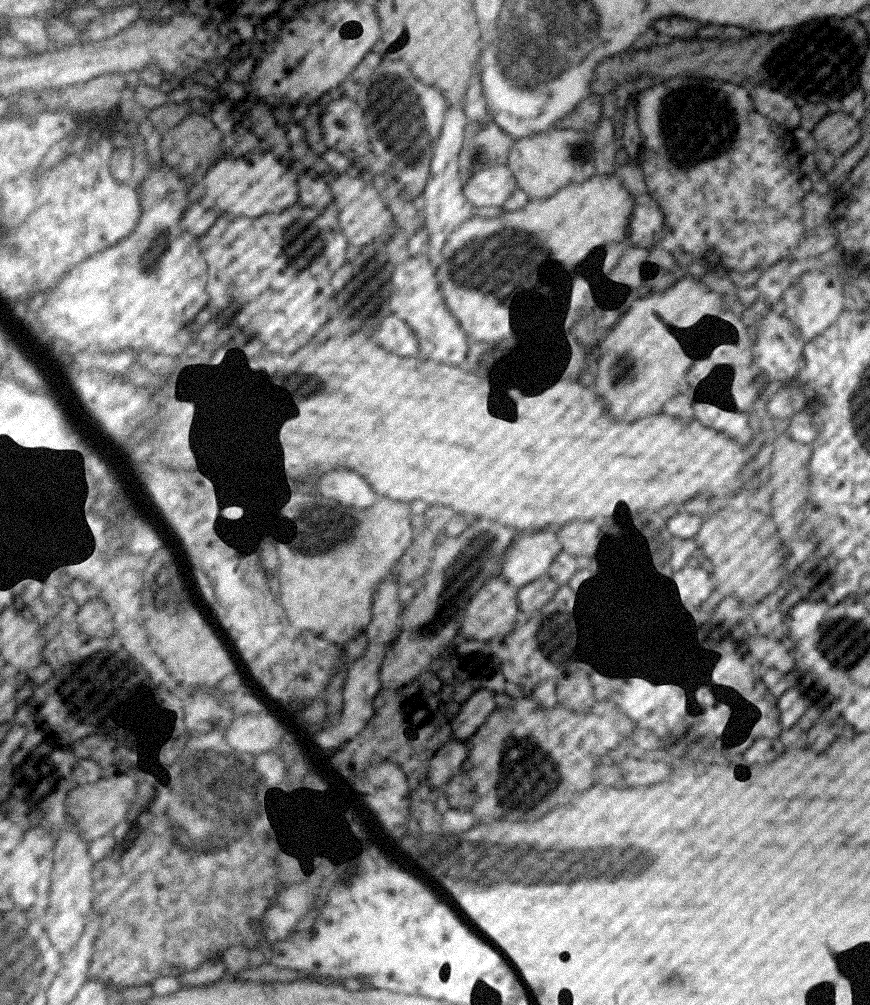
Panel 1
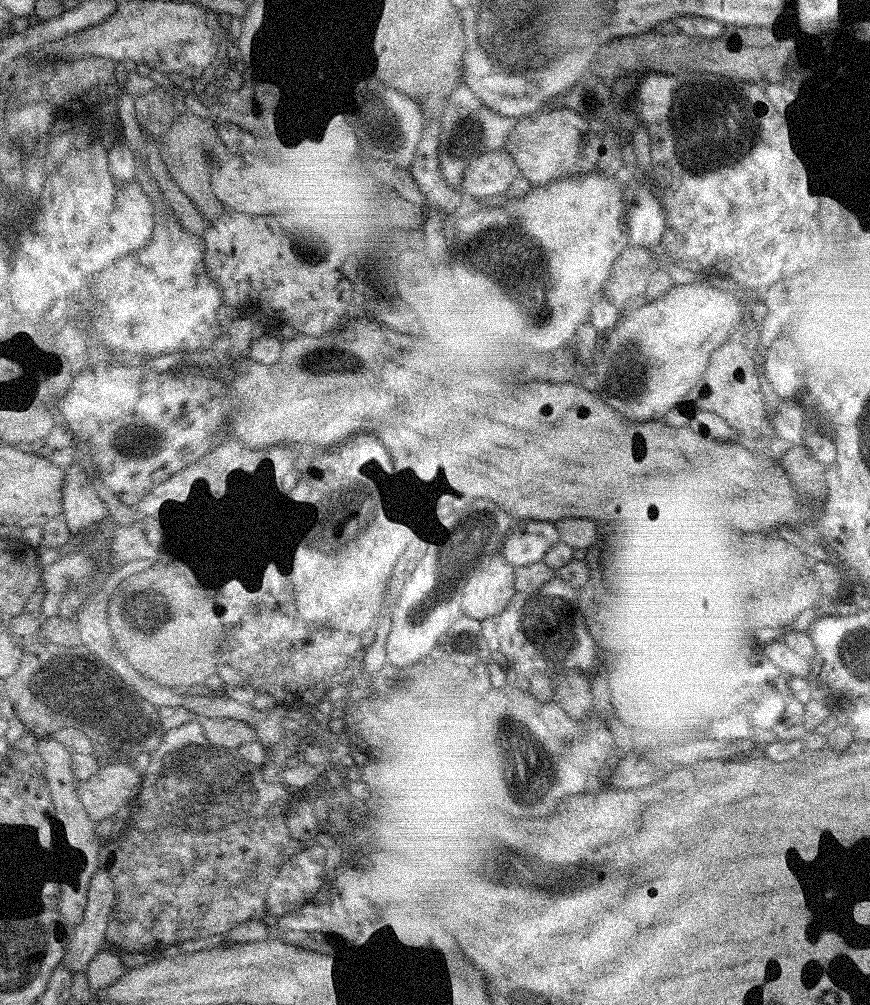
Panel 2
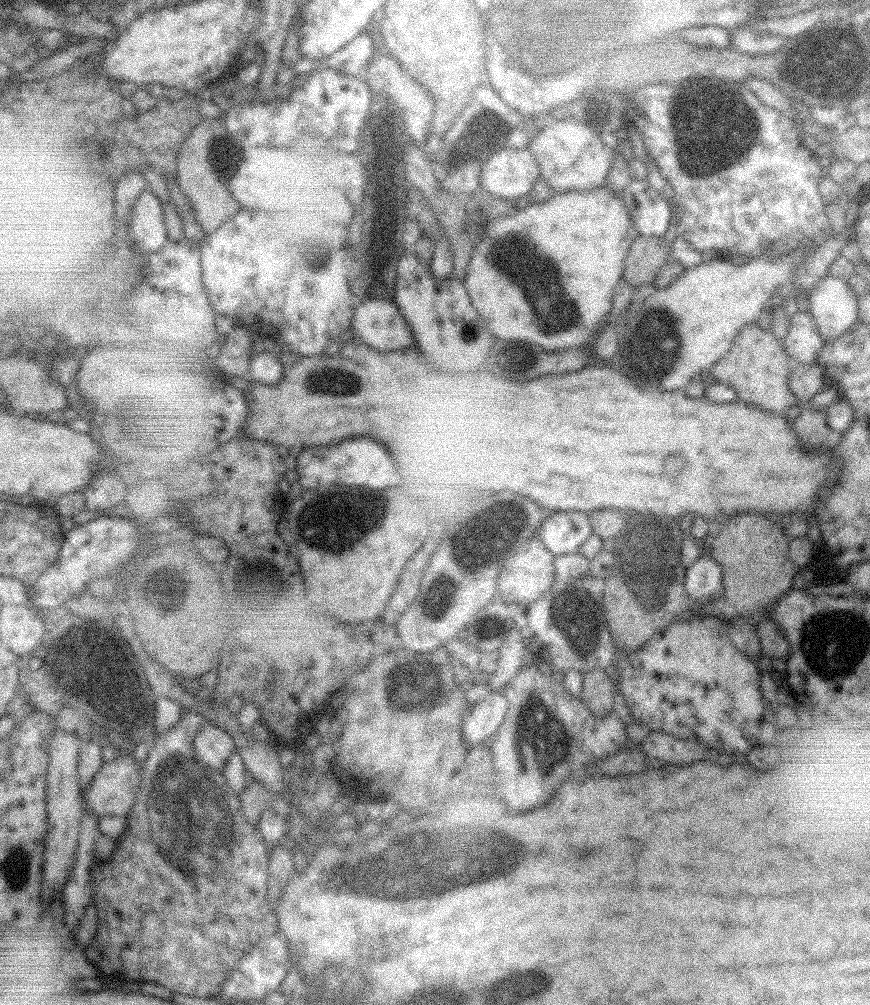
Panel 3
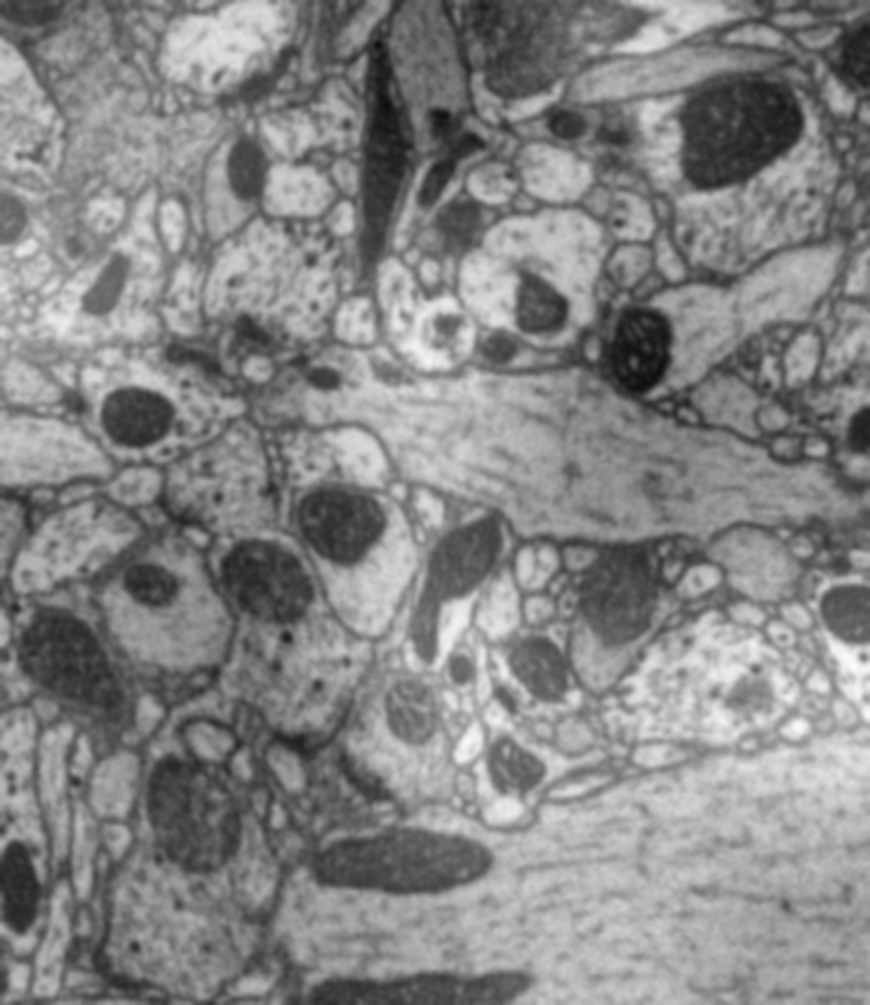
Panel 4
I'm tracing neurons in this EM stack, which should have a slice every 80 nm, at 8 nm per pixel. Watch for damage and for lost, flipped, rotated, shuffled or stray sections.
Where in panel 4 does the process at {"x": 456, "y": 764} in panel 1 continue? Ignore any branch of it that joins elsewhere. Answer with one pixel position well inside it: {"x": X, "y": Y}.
{"x": 473, "y": 742}

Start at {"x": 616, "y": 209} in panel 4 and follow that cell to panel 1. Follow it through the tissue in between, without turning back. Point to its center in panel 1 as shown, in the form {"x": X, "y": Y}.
{"x": 645, "y": 226}

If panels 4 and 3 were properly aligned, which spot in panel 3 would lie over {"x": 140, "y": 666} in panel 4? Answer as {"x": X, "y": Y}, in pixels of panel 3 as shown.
{"x": 156, "y": 673}

